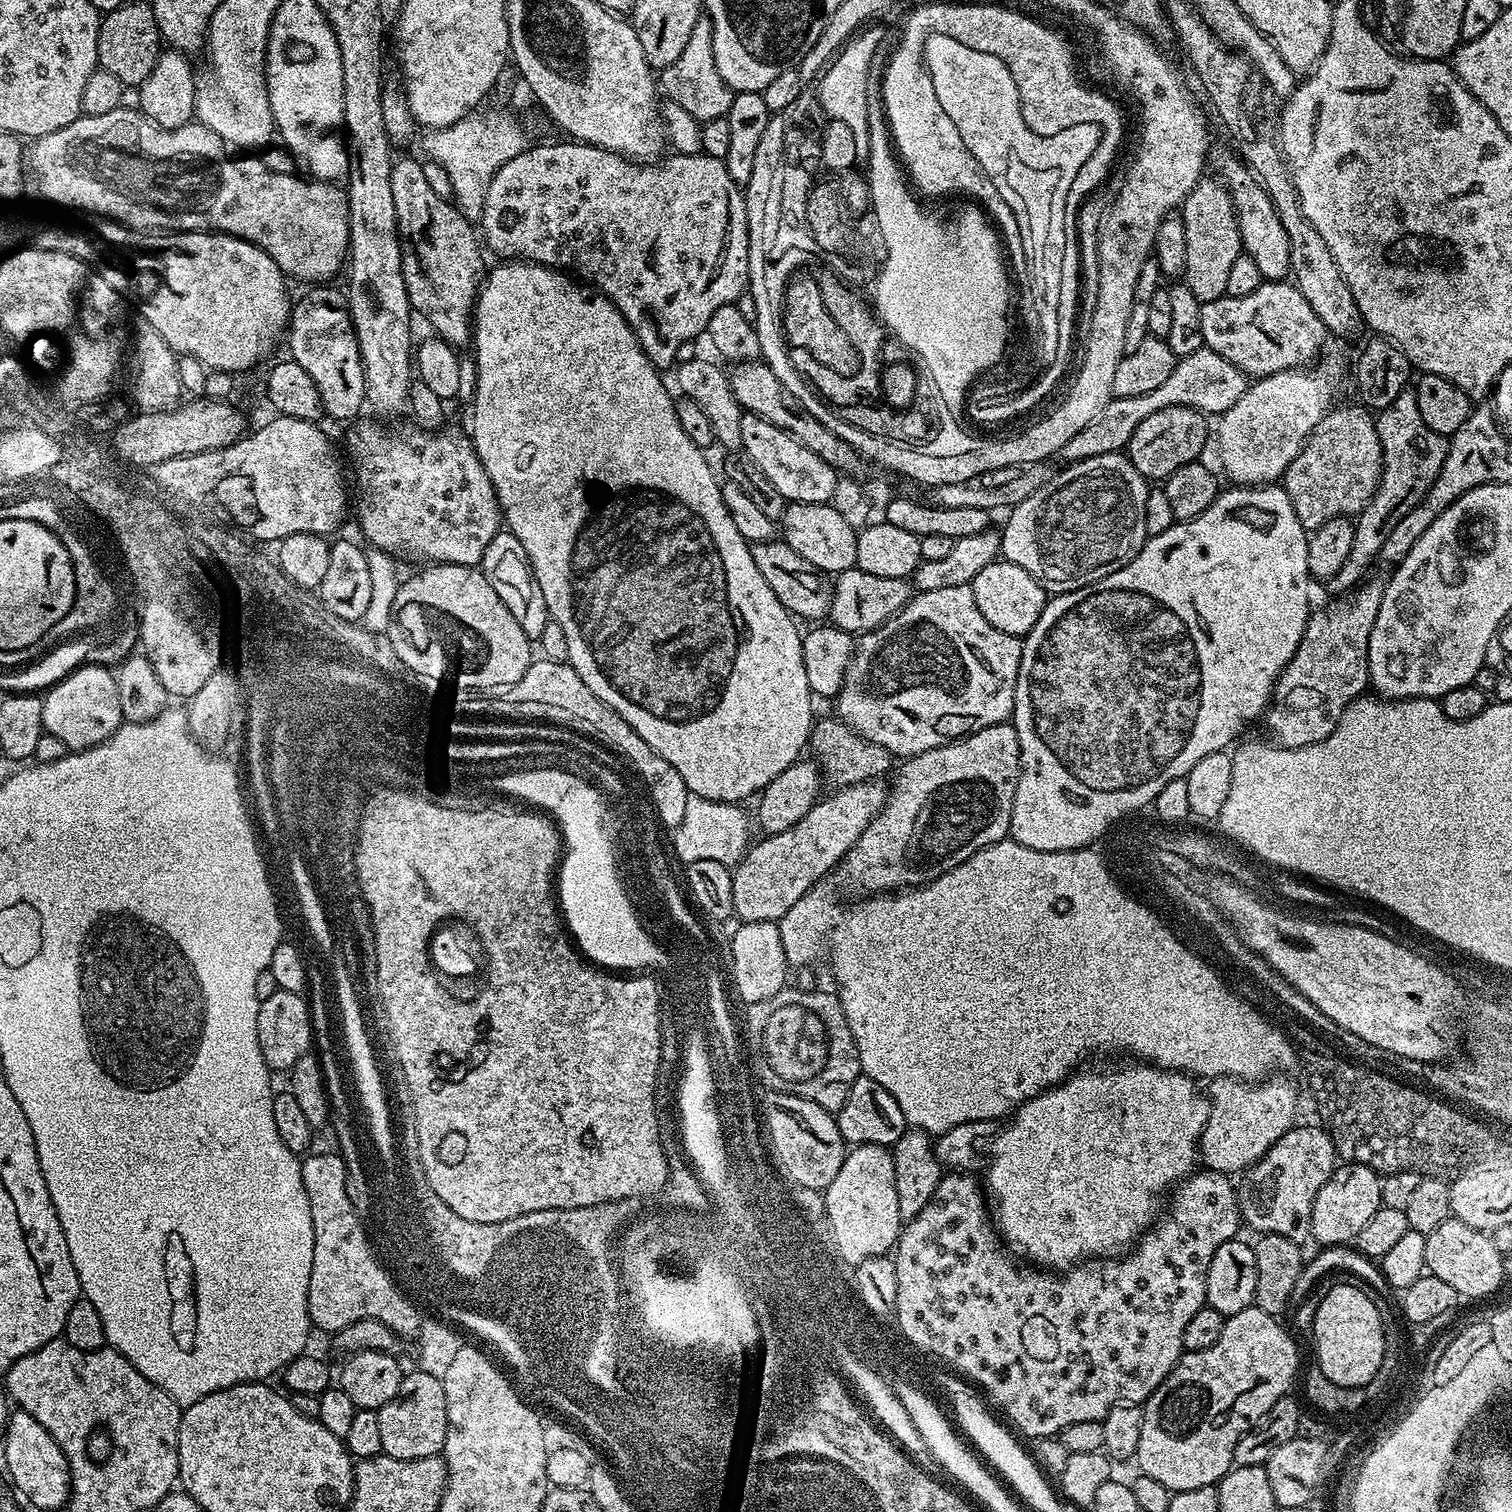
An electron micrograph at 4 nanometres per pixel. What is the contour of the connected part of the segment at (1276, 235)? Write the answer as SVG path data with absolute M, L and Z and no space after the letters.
M1220 152L1216 157L1213 155L1210 164L1211 167L1212 164L1216 167L1215 175L1234 202L1243 255L1254 258L1254 263L1258 265L1258 270L1262 270L1265 281L1283 281L1290 272L1290 238L1286 238L1286 230L1282 227L1282 221L1278 219L1278 210L1274 202L1270 202L1270 194L1262 190L1256 176L1244 165L1239 155L1229 152Z

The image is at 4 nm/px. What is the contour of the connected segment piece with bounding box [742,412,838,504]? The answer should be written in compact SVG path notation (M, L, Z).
M745 412L742 418L742 451L758 462L762 474L766 474L766 478L778 486L785 501L797 504L826 504L831 501L838 479L837 472L822 462L814 450L806 450L802 442L753 412Z

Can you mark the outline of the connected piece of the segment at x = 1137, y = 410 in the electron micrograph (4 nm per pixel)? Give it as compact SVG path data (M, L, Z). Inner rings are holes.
M1199 348L1194 350L1194 354L1179 357L1170 378L1166 378L1166 382L1160 383L1155 390L1150 390L1147 394L1130 394L1130 398L1117 396L1112 399L1102 410L1102 414L1098 414L1098 418L1094 418L1094 422L1090 422L1090 426L1086 426L1086 430L1074 434L1074 438L1070 438L1070 442L1066 442L1066 446L1062 446L1062 450L1058 454L1059 459L1064 459L1064 462L1075 462L1086 458L1094 458L1098 454L1124 452L1134 434L1134 430L1138 430L1138 425L1144 419L1150 418L1150 414L1158 414L1158 410L1166 410L1170 406L1186 406L1205 414L1225 412L1230 410L1230 406L1234 406L1234 402L1238 402L1238 398L1242 398L1242 394L1247 390L1249 383L1249 377L1245 376L1238 366L1226 362L1226 358L1222 358L1222 354L1218 354L1209 348Z

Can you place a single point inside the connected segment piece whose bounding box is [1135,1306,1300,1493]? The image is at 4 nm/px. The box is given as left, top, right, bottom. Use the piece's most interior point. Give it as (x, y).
(1192, 1421)

